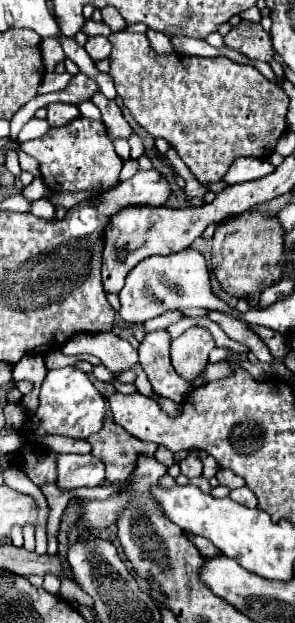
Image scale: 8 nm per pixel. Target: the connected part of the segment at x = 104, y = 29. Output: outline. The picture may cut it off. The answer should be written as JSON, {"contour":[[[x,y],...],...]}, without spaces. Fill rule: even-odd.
{"contour":[[[85,20],[85,24],[83,24],[83,28],[81,28],[85,34],[91,34],[91,36],[97,36],[97,34],[101,34],[101,36],[109,36],[111,34],[111,30],[109,30],[109,26],[105,24],[105,22],[95,22],[95,20]]]}

